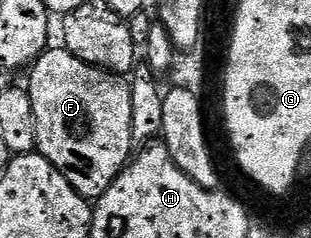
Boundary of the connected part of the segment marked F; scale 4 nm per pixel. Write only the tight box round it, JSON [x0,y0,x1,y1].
[26,47,134,199]

